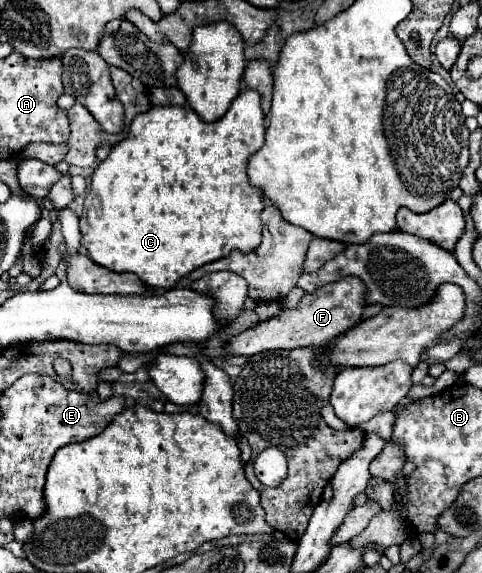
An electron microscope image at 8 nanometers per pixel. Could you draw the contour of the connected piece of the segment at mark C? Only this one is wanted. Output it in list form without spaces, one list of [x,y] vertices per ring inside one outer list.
[[[245,88],[239,96],[231,102],[229,110],[223,118],[215,122],[203,122],[189,106],[151,106],[151,110],[139,114],[129,130],[129,136],[111,148],[111,154],[99,162],[93,172],[89,194],[85,196],[85,214],[83,214],[83,230],[81,230],[81,244],[89,250],[89,258],[113,272],[133,272],[137,274],[147,286],[151,288],[173,288],[183,276],[193,272],[195,268],[219,260],[227,256],[231,250],[251,252],[257,242],[261,242],[261,210],[265,208],[265,196],[259,188],[249,184],[247,178],[247,160],[253,152],[257,152],[263,144],[265,134],[265,114],[261,110],[259,92],[253,88]]]

